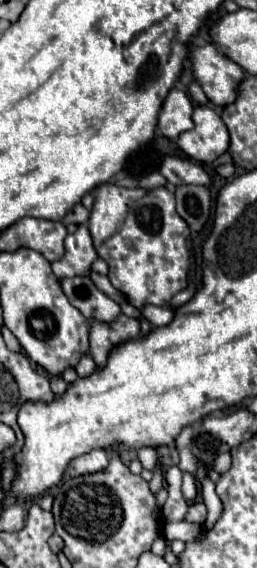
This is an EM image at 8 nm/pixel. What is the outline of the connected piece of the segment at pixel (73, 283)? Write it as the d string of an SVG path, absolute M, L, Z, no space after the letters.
M90 277L62 279L62 289L66 297L70 299L70 303L86 319L98 319L102 323L112 323L120 315L118 303L114 303L110 297L98 291L96 285L90 281Z

